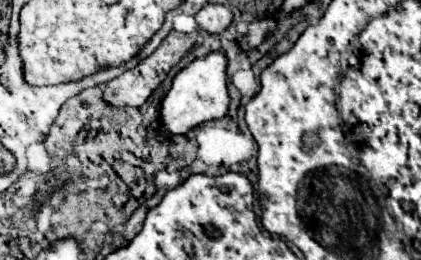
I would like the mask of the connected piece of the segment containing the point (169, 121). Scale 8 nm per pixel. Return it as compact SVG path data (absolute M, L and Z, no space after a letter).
M212 52L206 58L192 60L186 68L182 68L172 80L172 88L162 100L162 110L158 118L156 138L160 142L170 140L172 136L186 136L192 128L202 122L224 118L228 112L230 96L226 90L226 56L222 52Z

